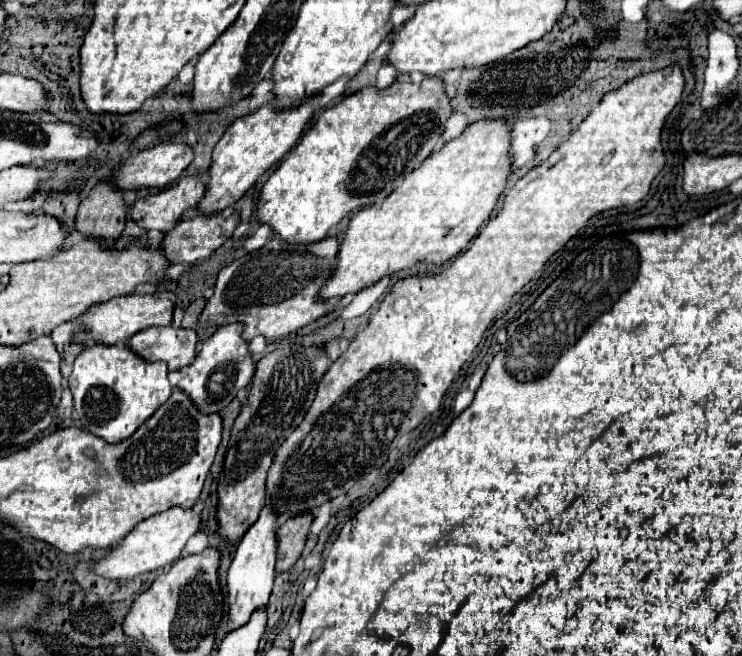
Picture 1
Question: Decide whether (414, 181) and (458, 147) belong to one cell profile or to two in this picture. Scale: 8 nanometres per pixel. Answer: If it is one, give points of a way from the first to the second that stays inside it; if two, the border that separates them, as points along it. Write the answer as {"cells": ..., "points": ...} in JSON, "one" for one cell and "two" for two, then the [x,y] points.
{"cells":"one","points":[[435,163]]}

